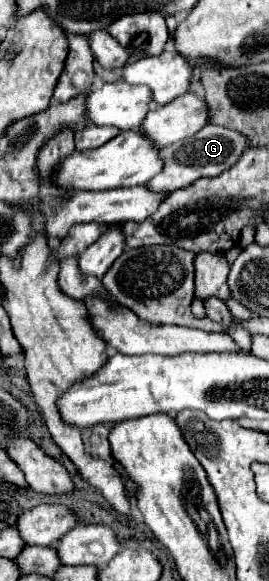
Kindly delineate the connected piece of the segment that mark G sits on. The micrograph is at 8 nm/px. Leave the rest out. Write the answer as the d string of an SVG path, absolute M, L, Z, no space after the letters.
M210 124L210 126L202 128L200 132L196 132L194 136L190 136L190 140L182 140L182 142L162 148L160 160L164 162L164 168L158 176L148 180L146 188L150 188L152 192L174 192L178 188L186 188L188 184L192 184L198 178L218 176L224 170L228 170L244 154L246 148L248 148L246 138L242 134Z

